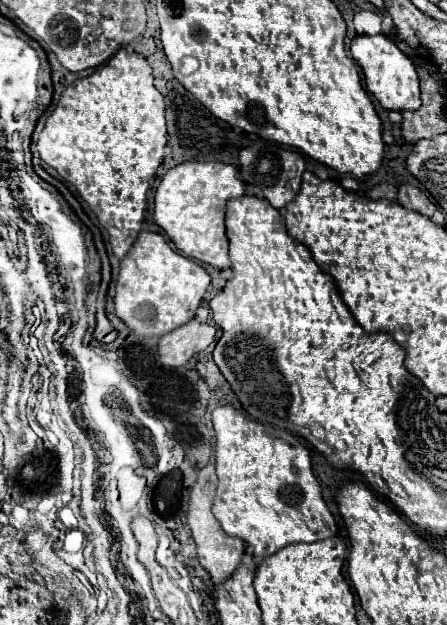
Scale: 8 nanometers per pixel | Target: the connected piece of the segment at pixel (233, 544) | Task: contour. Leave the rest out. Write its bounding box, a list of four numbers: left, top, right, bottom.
[187,463,245,585]

